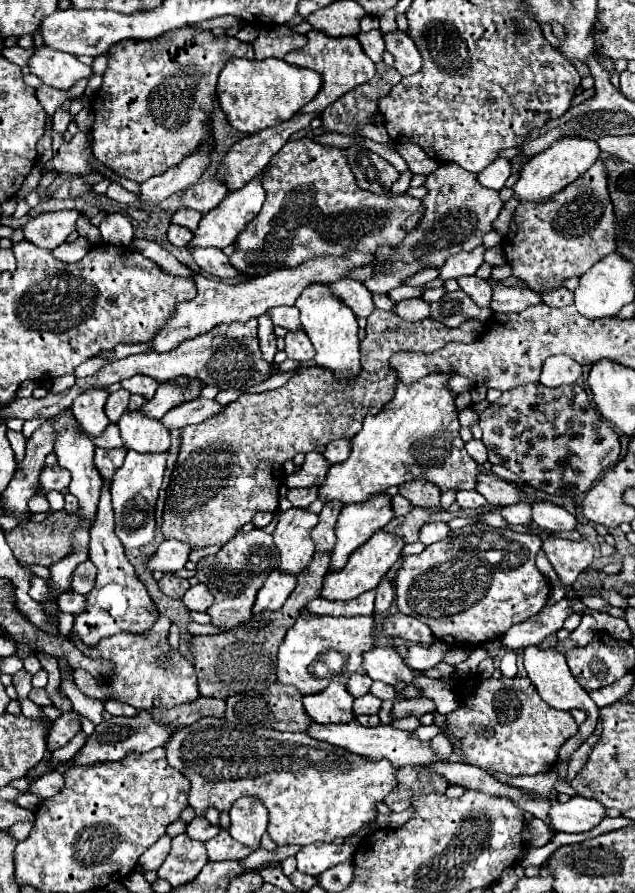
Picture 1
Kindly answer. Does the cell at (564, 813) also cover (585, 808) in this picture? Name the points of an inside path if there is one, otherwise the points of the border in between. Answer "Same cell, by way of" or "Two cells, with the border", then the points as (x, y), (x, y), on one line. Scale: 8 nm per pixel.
Same cell, by way of (574, 811)

